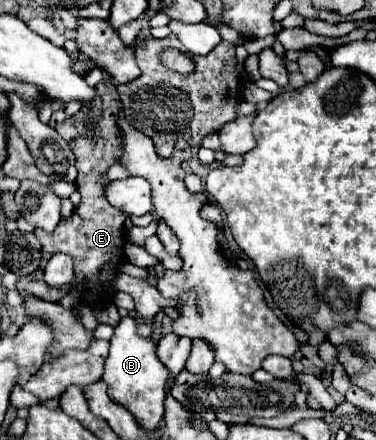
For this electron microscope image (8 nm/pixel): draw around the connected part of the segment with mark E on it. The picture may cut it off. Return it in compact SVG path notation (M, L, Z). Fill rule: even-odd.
M111 77L101 81L95 89L97 89L95 103L89 103L77 115L73 115L71 119L67 119L55 127L55 131L71 145L71 149L77 157L79 175L77 175L75 183L77 183L77 189L81 193L81 203L75 207L75 211L67 219L59 221L57 229L51 235L43 229L33 231L37 235L37 239L41 241L41 267L31 277L21 277L17 281L17 289L21 293L31 293L31 295L35 295L39 299L47 299L47 301L53 301L53 297L65 297L65 295L75 291L75 293L79 293L79 297L85 305L107 307L107 305L111 305L113 299L103 295L103 283L97 277L101 275L101 269L105 265L117 265L121 261L121 253L125 247L123 213L117 211L115 207L111 207L105 199L105 193L103 193L105 185L109 183L107 167L117 163L117 155L121 153L119 127L115 123L117 113L121 111L121 101L119 101L115 85L111 83ZM87 109L95 109L95 119L91 121L91 139L85 137L85 133L83 133L89 129L89 121L83 121L79 117L79 115L87 113ZM55 253L67 253L73 259L73 267L75 267L75 279L67 285L61 285L61 287L51 287L43 281L43 267L47 265L47 261Z

